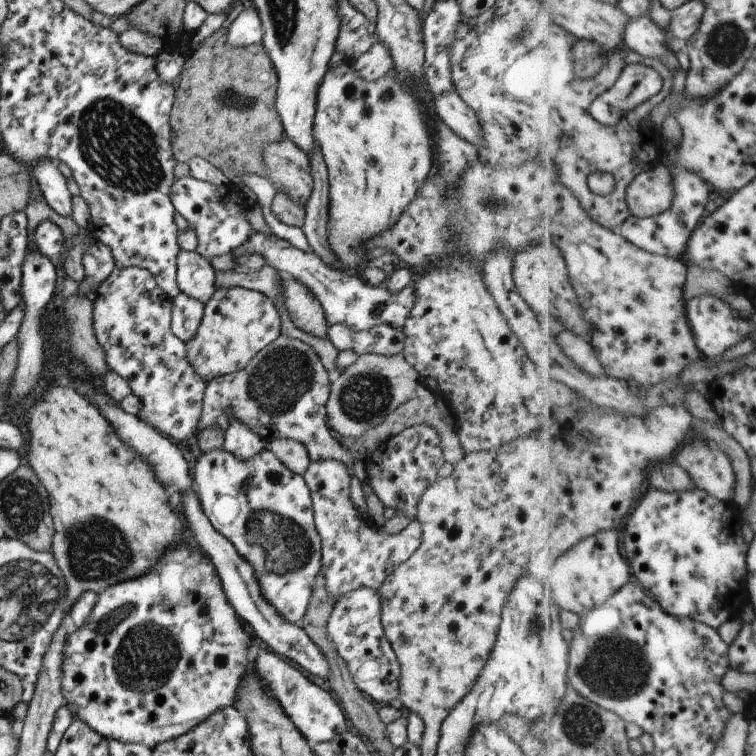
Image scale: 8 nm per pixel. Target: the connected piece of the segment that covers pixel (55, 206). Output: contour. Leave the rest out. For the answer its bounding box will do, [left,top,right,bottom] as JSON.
[30,159,72,215]

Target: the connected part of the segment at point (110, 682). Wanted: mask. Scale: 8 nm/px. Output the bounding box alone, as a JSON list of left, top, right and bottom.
[61,542,253,750]

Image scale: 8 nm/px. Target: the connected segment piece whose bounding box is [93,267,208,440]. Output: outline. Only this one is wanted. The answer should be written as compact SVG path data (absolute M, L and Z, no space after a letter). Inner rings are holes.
M141 267L114 268L104 289L94 299L93 330L110 370L121 377L140 400L141 410L137 416L157 432L164 432L174 440L197 435L197 423L202 415L203 395L208 383L204 383L187 362L185 342L173 336L170 298L156 285L148 270Z

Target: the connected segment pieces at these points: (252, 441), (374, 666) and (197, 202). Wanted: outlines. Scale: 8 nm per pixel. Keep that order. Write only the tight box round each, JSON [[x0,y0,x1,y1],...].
[[223,406,266,461],[325,587,401,705],[171,176,254,259]]

